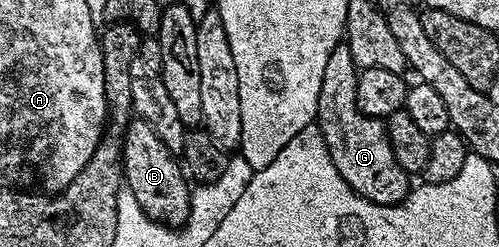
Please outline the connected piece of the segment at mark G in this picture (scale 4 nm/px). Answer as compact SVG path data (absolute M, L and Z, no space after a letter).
M347 43L336 44L334 50L330 50L330 58L326 58L314 124L326 142L326 150L338 174L342 174L344 181L357 194L375 204L401 204L410 191L410 176L402 170L402 166L398 166L398 158L394 158L385 121L379 116L367 116L358 110L356 94L359 77Z

